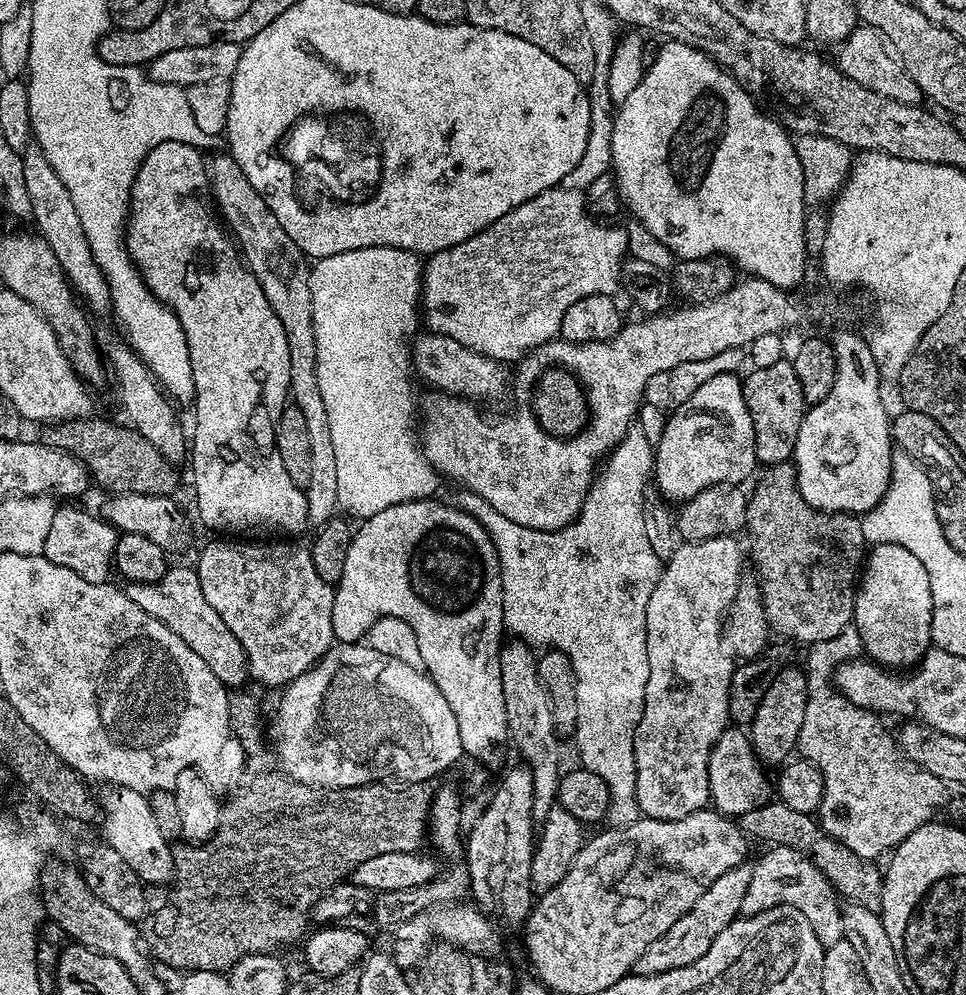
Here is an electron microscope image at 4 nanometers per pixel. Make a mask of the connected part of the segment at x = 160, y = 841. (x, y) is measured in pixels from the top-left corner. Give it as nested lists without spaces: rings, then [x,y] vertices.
[[[108,786],[105,792],[98,796],[98,812],[104,816],[104,841],[107,847],[113,848],[134,870],[134,874],[145,885],[164,884],[173,879],[174,869],[172,866],[173,845],[162,838],[162,830],[158,830],[158,822],[154,822],[154,814],[148,805],[148,796],[143,792],[134,792],[129,788],[119,789]]]

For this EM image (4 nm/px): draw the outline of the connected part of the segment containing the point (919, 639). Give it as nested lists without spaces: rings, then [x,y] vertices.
[[[881,541],[871,547],[857,583],[853,627],[858,630],[865,655],[873,663],[890,670],[906,670],[924,659],[932,646],[933,594],[925,564],[910,550],[896,543]]]

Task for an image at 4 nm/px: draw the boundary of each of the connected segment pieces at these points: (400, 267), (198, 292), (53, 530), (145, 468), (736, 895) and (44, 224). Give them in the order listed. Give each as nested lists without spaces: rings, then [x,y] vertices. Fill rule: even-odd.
[[[370,246],[369,248],[363,248],[362,250],[345,250],[343,254],[330,254],[330,258],[322,258],[315,261],[311,265],[308,273],[308,281],[310,282],[310,294],[312,295],[312,301],[314,302],[314,322],[318,326],[324,326],[324,324],[344,324],[344,420],[339,418],[333,418],[330,422],[330,430],[332,431],[332,437],[334,438],[334,463],[338,466],[338,505],[341,509],[344,508],[349,512],[347,515],[360,516],[361,521],[365,521],[371,518],[374,514],[378,514],[382,510],[386,510],[390,506],[398,506],[402,502],[410,502],[411,500],[427,500],[437,495],[436,487],[442,483],[442,477],[439,472],[435,472],[432,468],[432,464],[424,456],[424,450],[422,447],[421,437],[418,435],[418,400],[416,404],[416,388],[412,385],[414,381],[414,368],[410,363],[410,341],[417,335],[418,329],[416,329],[416,323],[419,325],[422,320],[422,309],[420,306],[420,286],[422,283],[422,260],[417,253],[407,252],[401,248],[391,248],[390,246]]]
[[[162,142],[162,146],[154,146],[154,150],[150,150],[150,154],[146,154],[146,158],[142,162],[142,166],[138,170],[138,174],[134,178],[134,186],[132,187],[132,202],[128,213],[128,226],[126,229],[126,247],[128,253],[132,256],[132,262],[135,264],[140,277],[146,282],[146,286],[155,294],[156,299],[162,301],[167,308],[173,312],[178,318],[178,322],[182,322],[182,330],[186,338],[186,346],[190,350],[190,362],[192,363],[192,377],[194,378],[194,405],[196,404],[196,433],[190,436],[190,464],[192,460],[192,484],[196,487],[196,512],[200,515],[200,520],[208,528],[213,528],[213,533],[227,534],[232,538],[296,538],[303,528],[309,527],[308,522],[308,503],[304,497],[304,489],[296,488],[294,482],[290,482],[290,474],[286,474],[286,466],[282,466],[282,454],[278,454],[276,449],[276,423],[280,417],[280,412],[289,403],[290,393],[290,346],[286,346],[286,330],[282,330],[282,322],[278,322],[278,314],[274,314],[274,310],[270,306],[270,302],[266,302],[266,294],[262,290],[262,286],[258,282],[258,278],[254,278],[254,274],[245,265],[241,253],[238,251],[237,245],[234,243],[233,237],[222,227],[221,221],[218,219],[217,213],[214,211],[213,205],[210,203],[210,189],[208,187],[208,165],[206,163],[205,153],[200,153],[201,149],[195,144],[187,144],[186,142]]]
[[[72,506],[57,507],[42,554],[55,565],[74,570],[88,582],[103,584],[112,572],[119,533],[107,521]]]
[[[97,418],[83,420],[62,420],[52,422],[42,436],[43,443],[51,448],[60,448],[69,452],[72,456],[79,456],[83,464],[88,468],[89,477],[96,480],[105,488],[105,493],[141,492],[147,496],[173,495],[176,488],[177,465],[172,464],[142,434],[131,426],[119,428],[108,420],[96,420]]]
[[[748,862],[739,864],[734,870],[726,870],[722,878],[714,881],[702,894],[702,898],[698,898],[694,906],[690,906],[685,916],[678,918],[678,922],[674,922],[674,926],[670,926],[670,930],[666,930],[662,938],[650,942],[650,946],[642,950],[642,958],[638,958],[634,969],[635,975],[653,976],[666,970],[690,966],[690,962],[698,962],[698,958],[702,958],[702,954],[710,950],[710,942],[714,942],[714,938],[718,938],[718,934],[722,934],[722,930],[726,930],[726,926],[730,926],[740,916],[742,898],[752,878],[752,867]]]
[[[33,142],[22,153],[24,157],[23,173],[26,178],[26,195],[30,198],[32,214],[31,223],[36,223],[35,231],[54,250],[54,258],[62,266],[68,283],[82,297],[87,309],[98,315],[109,315],[112,312],[110,286],[98,266],[94,262],[94,254],[90,250],[90,242],[86,242],[86,234],[82,231],[82,222],[78,219],[78,210],[74,210],[74,202],[66,186],[62,186],[62,178],[54,174],[54,166],[46,162],[46,154],[42,154],[39,144]]]

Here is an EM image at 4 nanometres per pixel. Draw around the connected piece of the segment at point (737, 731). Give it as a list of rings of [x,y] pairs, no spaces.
[[[736,726],[724,731],[716,745],[712,747],[708,763],[710,780],[708,795],[715,811],[719,812],[721,816],[739,818],[742,814],[769,803],[770,780],[768,784],[764,771],[766,771],[765,765],[756,757],[749,733]]]

